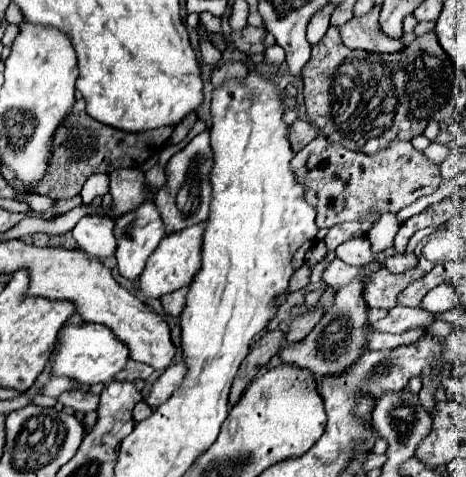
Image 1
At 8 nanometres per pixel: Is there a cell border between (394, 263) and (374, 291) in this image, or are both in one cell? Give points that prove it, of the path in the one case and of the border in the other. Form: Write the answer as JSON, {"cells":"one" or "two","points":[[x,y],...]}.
{"cells":"two","points":[[383,266],[386,266],[392,273],[403,273],[408,269],[414,268],[418,264],[418,258],[416,257],[415,253]]}

